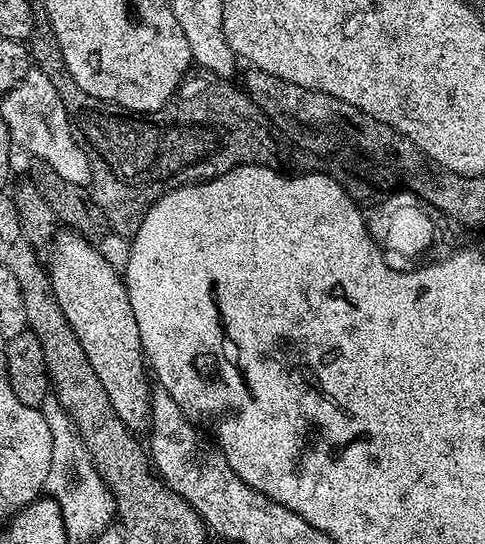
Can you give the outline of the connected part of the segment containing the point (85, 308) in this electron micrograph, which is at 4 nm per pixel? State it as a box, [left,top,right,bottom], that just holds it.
[50,230,152,433]

